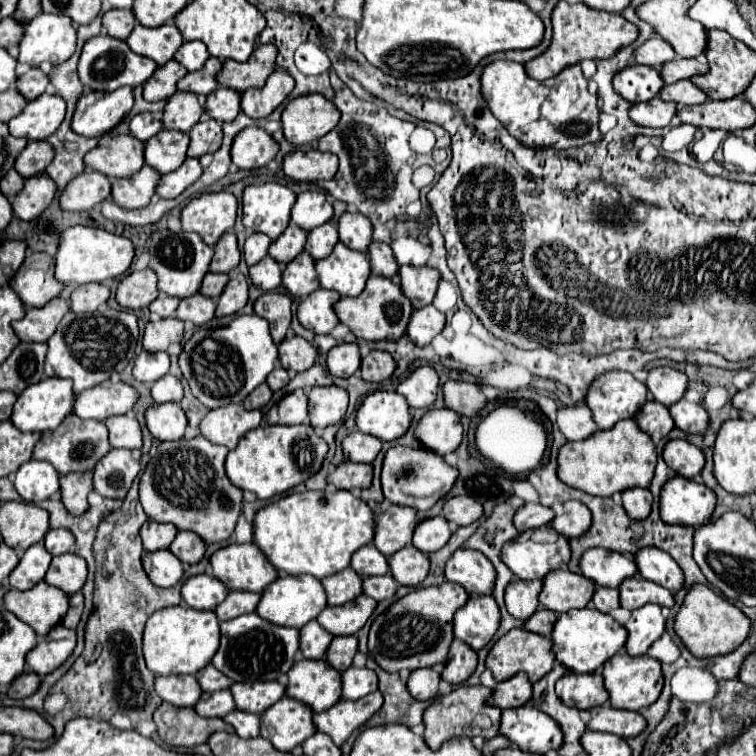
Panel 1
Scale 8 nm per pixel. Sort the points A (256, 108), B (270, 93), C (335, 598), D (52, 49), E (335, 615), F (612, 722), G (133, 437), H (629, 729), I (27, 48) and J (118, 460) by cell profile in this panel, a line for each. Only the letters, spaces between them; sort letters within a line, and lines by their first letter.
A B
C
D I
E
F H
G
J

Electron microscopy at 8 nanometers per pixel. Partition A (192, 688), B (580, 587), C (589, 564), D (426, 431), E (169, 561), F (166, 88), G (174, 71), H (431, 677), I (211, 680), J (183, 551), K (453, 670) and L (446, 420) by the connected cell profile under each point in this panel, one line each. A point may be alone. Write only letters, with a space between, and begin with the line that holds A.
A
B
C
D L
E
F G
H
I
J
K

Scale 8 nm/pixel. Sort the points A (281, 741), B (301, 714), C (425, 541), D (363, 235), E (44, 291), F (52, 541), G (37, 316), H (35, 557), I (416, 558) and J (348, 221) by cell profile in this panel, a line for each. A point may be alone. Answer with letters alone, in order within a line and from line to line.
A B
C
D J
E
F
G
H
I

